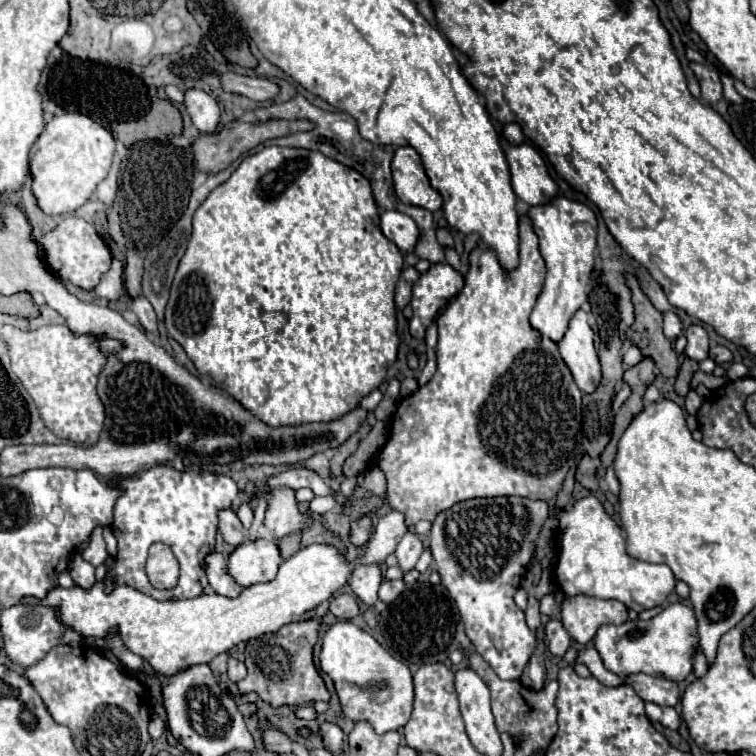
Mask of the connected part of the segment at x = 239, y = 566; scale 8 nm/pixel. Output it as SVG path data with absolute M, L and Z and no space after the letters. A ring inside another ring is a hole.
M254 540L240 544L228 558L230 574L240 586L268 582L276 576L282 564L280 548L274 540Z

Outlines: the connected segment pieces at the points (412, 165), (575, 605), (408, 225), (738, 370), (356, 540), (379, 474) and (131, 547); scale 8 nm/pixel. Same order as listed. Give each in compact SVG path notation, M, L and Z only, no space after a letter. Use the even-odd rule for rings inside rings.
M402 146L396 150L392 158L392 176L396 194L404 204L418 206L430 212L440 210L444 202L442 194L432 188L422 160L412 146Z
M578 594L562 602L560 618L568 634L576 642L586 644L594 638L598 626L624 624L628 620L628 608L618 600L600 600Z
M386 210L380 216L380 228L388 240L398 244L402 254L410 254L418 242L418 226L414 220L398 210Z
M732 362L727 369L727 377L731 381L744 378L746 374L748 374L748 368L742 362Z
M362 514L350 526L350 542L356 548L364 548L368 544L370 536L372 536L372 518L366 516L366 514Z
M372 466L368 470L362 470L356 478L359 486L374 492L376 496L386 494L386 478L384 478L384 472L380 466Z
M154 466L146 472L140 472L138 476L126 478L120 482L124 488L124 494L118 498L114 506L114 522L112 522L112 532L118 540L118 556L114 560L114 576L118 582L128 584L156 600L170 600L170 598L194 598L202 594L204 586L204 556L214 548L214 538L216 538L216 528L218 528L218 516L216 512L220 508L230 508L232 502L236 500L238 486L232 478L222 476L222 474L190 474L190 472L178 472L170 466ZM152 542L164 542L170 546L178 564L180 564L180 580L178 586L172 590L156 590L150 584L146 575L146 558L148 558L148 548Z

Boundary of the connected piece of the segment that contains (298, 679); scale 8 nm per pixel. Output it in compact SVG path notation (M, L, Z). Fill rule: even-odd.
M310 618L302 620L298 624L288 624L280 632L270 636L260 636L246 642L246 668L248 676L238 682L240 694L256 692L264 702L268 702L274 708L280 706L300 706L316 700L330 700L330 692L320 676L320 672L314 666L314 644L318 642L318 630L322 620Z

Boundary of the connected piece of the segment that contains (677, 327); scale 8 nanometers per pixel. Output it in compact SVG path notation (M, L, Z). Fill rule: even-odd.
M672 310L664 314L664 334L666 334L670 340L676 340L676 336L682 332L682 328L684 328L682 320L680 320Z

